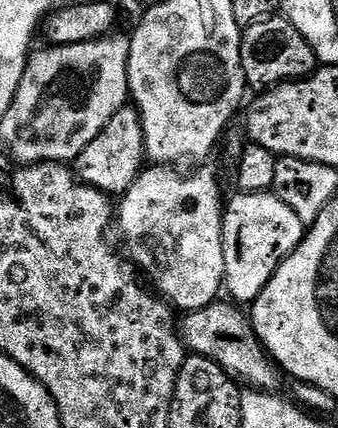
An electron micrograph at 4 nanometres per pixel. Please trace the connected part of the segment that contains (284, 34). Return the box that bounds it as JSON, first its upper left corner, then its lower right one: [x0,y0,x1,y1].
[241,16,317,92]

